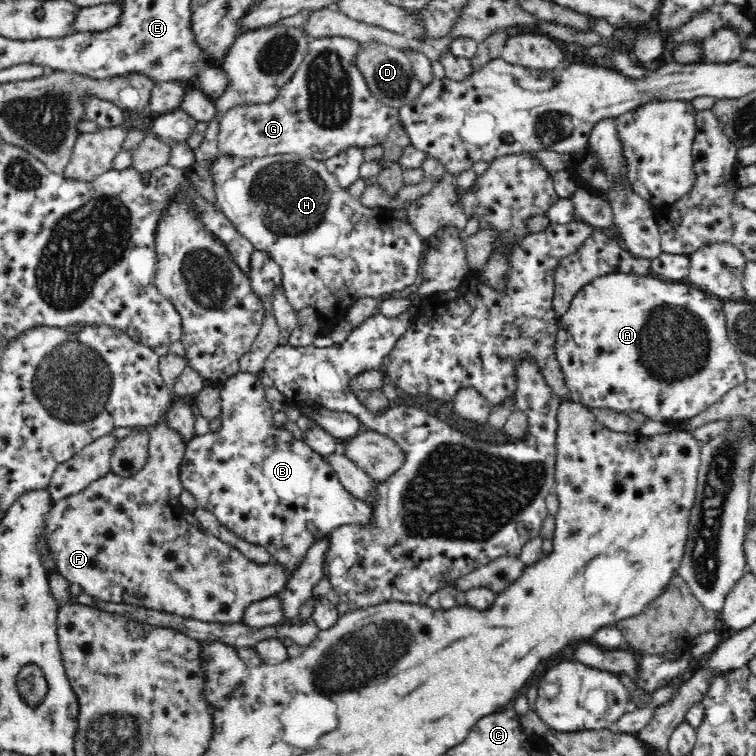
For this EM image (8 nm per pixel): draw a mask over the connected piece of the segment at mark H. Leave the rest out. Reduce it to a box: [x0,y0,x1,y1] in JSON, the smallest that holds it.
[206,154,427,347]

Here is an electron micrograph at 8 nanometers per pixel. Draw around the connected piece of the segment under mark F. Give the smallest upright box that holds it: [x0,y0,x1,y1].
[45,421,289,623]

